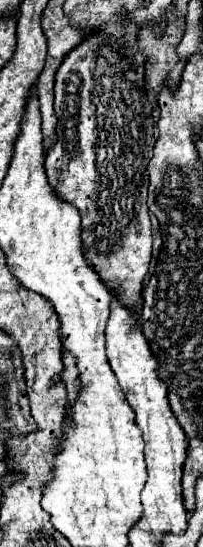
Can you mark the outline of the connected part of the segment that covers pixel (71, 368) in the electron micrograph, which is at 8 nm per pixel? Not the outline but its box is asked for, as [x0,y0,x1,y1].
[59,347,81,405]

